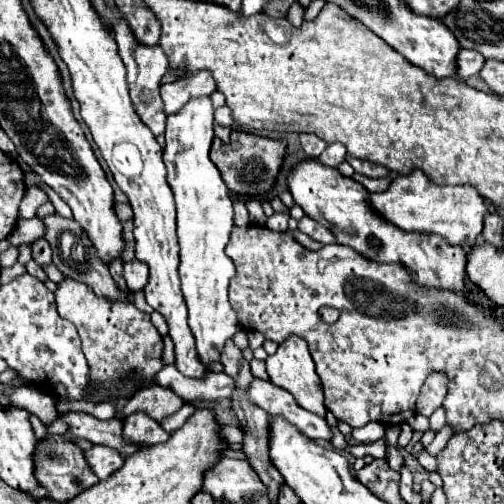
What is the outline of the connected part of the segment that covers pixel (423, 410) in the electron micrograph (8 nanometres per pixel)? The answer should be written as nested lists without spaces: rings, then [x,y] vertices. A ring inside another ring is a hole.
[[[440,371],[432,373],[432,375],[424,381],[424,385],[422,385],[420,397],[418,397],[418,401],[416,401],[416,411],[418,411],[420,415],[430,417],[432,411],[442,405],[446,393],[448,393],[448,377],[446,377],[444,373],[440,373]]]

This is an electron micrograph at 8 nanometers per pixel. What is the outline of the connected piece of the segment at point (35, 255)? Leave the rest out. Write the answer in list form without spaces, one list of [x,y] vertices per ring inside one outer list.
[[[40,239],[36,243],[32,243],[32,259],[38,263],[38,265],[50,265],[52,263],[52,249],[48,245],[46,239]]]

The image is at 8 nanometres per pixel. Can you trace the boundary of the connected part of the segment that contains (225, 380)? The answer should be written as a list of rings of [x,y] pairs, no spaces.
[[[166,365],[164,371],[156,373],[156,383],[172,389],[186,401],[216,401],[232,397],[238,391],[236,379],[226,373],[208,371],[202,379],[192,379],[182,375],[174,365]]]

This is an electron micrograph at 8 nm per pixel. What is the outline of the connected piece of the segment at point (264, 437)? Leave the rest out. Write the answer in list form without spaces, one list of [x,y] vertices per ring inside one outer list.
[[[240,393],[240,397],[232,397],[232,407],[234,407],[236,417],[240,419],[242,427],[246,429],[242,451],[248,455],[248,461],[256,469],[260,479],[268,485],[272,501],[276,501],[278,485],[284,479],[282,479],[280,471],[276,471],[276,467],[274,467],[274,463],[270,459],[268,413],[260,411],[256,405],[252,405],[242,393]]]

